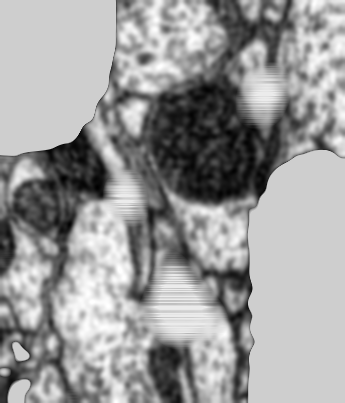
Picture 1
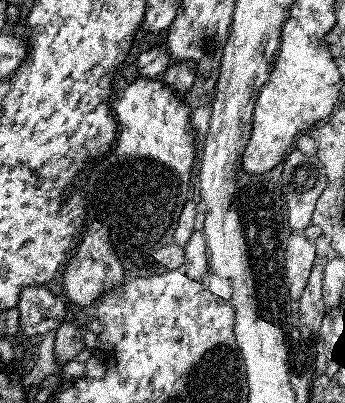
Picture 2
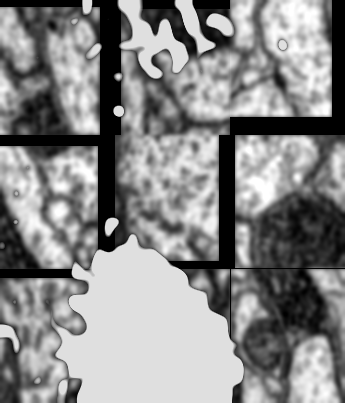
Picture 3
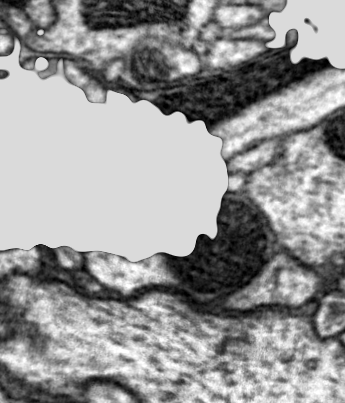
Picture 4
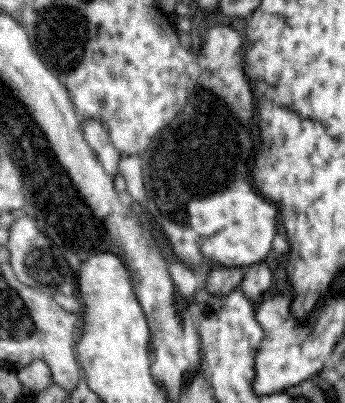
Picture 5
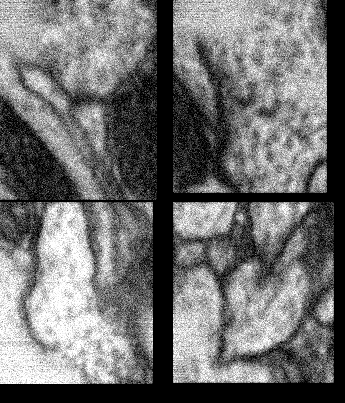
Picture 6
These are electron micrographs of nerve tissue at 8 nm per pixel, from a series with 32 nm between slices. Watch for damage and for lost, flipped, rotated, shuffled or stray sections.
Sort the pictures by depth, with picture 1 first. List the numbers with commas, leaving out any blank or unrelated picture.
1, 6, 3, 5, 4, 2

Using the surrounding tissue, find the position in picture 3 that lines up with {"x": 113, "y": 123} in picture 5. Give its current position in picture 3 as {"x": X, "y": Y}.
{"x": 85, "y": 203}

